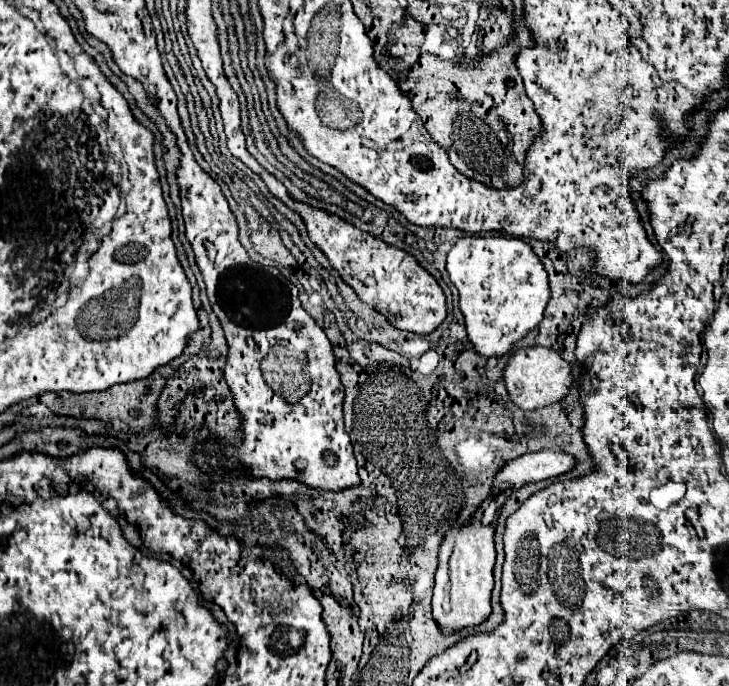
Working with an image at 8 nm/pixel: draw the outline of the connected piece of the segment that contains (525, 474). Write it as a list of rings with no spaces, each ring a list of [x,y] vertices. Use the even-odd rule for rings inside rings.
[[[542,450],[536,454],[524,454],[518,460],[508,462],[494,478],[496,490],[520,490],[524,484],[542,482],[556,478],[576,468],[576,458],[562,450]],[[502,484],[512,484],[514,488],[498,488]]]

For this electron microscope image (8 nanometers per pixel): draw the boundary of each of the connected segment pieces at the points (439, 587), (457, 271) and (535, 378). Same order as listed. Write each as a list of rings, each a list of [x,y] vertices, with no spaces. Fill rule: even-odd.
[[[444,538],[440,546],[440,564],[432,598],[432,618],[442,634],[454,634],[462,628],[480,626],[492,612],[490,598],[494,590],[494,570],[490,570],[490,538]]]
[[[464,236],[450,250],[446,268],[452,284],[460,292],[460,310],[476,354],[500,358],[542,322],[550,300],[548,274],[524,240]]]
[[[532,346],[532,348],[518,350],[510,358],[504,372],[504,380],[506,380],[508,394],[516,406],[520,406],[522,410],[536,410],[566,398],[574,382],[574,376],[572,376],[572,364],[566,362],[558,352],[544,346]]]

